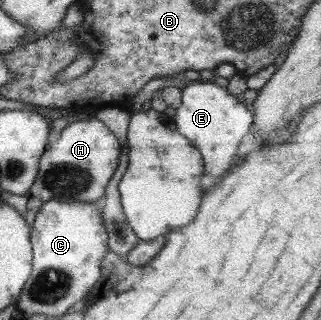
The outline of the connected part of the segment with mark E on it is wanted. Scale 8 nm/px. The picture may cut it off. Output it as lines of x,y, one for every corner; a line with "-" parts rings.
204,79
198,83
190,81
182,89
182,101
173,120
179,133
202,153
204,173
218,179
231,169
232,157
236,155
243,137
247,136
254,125
253,112
241,98
214,82
204,82

